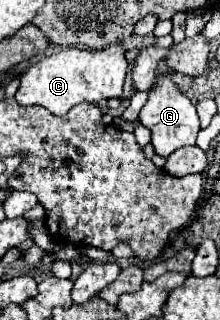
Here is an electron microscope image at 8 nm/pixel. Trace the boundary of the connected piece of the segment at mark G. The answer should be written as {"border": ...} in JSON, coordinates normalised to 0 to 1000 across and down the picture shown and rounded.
{"border":[[[741,231],[714,238],[705,275],[677,288],[677,313],[641,338],[632,381],[686,406],[686,450],[705,463],[705,481],[741,488],[741,494],[768,494],[768,481],[786,481],[805,463],[877,456],[895,413],[914,400],[905,363],[895,363],[868,313],[832,288],[814,288],[814,275],[786,263],[777,244],[741,238]]]}

